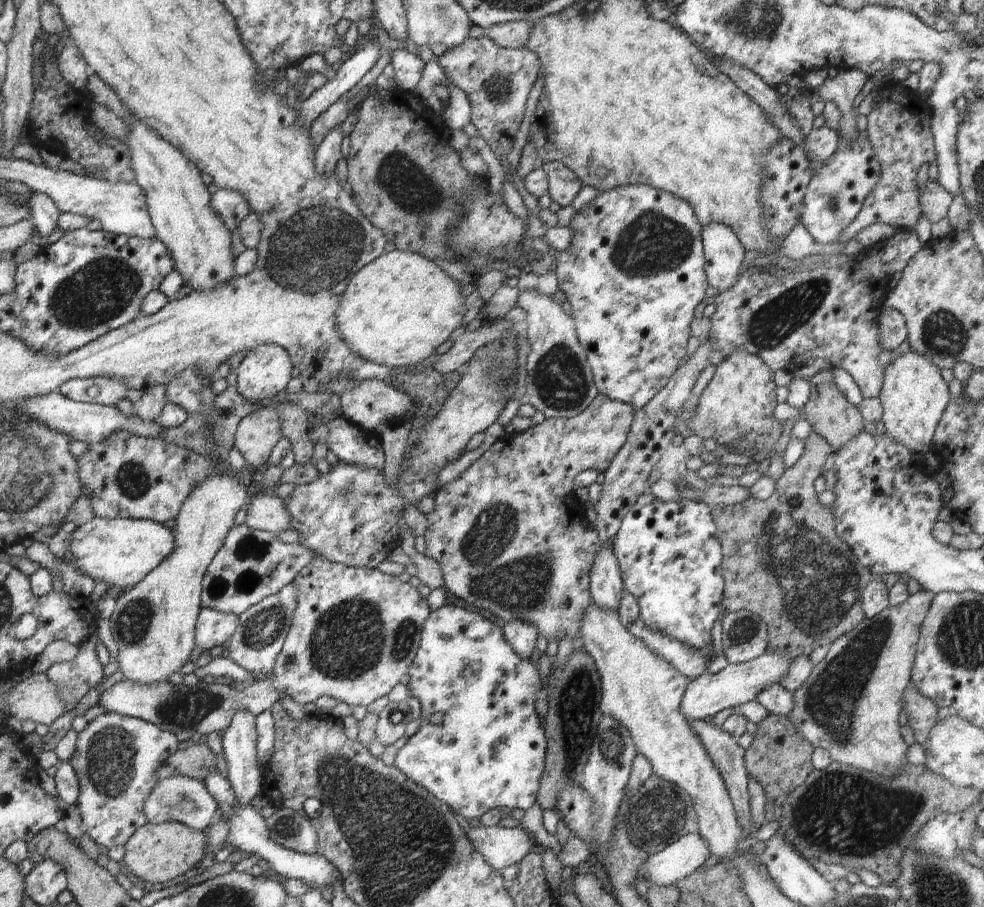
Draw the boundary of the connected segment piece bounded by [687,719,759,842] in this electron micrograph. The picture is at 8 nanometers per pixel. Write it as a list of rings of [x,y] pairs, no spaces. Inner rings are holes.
[[[687,719],[692,727],[692,730],[698,735],[702,741],[706,752],[710,755],[712,762],[718,769],[726,788],[728,789],[732,804],[735,808],[736,818],[739,822],[741,831],[743,832],[744,842],[748,837],[753,835],[759,828],[752,820],[751,808],[749,805],[749,792],[747,789],[748,781],[750,780],[747,770],[745,769],[745,750],[737,743],[737,738],[725,733],[722,729],[714,726],[714,724],[702,720]]]

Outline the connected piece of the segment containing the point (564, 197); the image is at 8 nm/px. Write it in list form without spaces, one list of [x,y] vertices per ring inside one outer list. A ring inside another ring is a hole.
[[[556,161],[537,162],[537,165],[546,171],[549,182],[548,192],[552,200],[561,207],[570,206],[584,185],[576,174]]]

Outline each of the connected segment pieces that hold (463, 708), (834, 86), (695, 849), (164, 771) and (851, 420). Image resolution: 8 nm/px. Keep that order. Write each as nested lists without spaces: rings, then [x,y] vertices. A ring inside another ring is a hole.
[[[445,604],[441,608],[430,611],[428,618],[423,622],[421,641],[419,642],[418,652],[412,661],[410,667],[407,668],[408,676],[408,690],[409,696],[418,698],[421,704],[422,722],[418,731],[414,733],[402,746],[397,750],[397,755],[393,765],[409,779],[417,782],[420,786],[424,787],[430,794],[433,794],[438,800],[447,804],[454,812],[460,814],[467,820],[472,818],[479,818],[488,810],[492,808],[520,808],[520,810],[528,810],[537,801],[537,790],[540,788],[540,779],[544,770],[546,760],[547,738],[545,737],[545,730],[542,728],[541,722],[536,713],[534,703],[538,698],[537,693],[543,687],[542,679],[540,679],[539,669],[536,664],[530,659],[522,658],[504,638],[503,629],[488,619],[485,619],[476,612],[470,612],[464,608]],[[440,712],[444,714],[440,724],[432,724],[428,718]]]
[[[842,68],[836,77],[825,79],[817,92],[817,98],[833,102],[841,110],[839,132],[848,143],[867,136],[867,131],[856,129],[858,113],[854,108],[854,98],[860,94],[867,80],[867,74],[861,70]]]
[[[690,833],[682,835],[664,850],[649,855],[637,873],[646,872],[651,886],[675,885],[680,879],[702,868],[710,856],[710,847],[702,835]]]
[[[195,744],[178,750],[157,770],[157,778],[183,776],[203,781],[209,773],[216,773],[216,754],[207,744]]]
[[[824,369],[816,373],[809,380],[810,396],[809,401],[803,406],[802,414],[794,417],[797,420],[806,420],[812,426],[812,431],[822,435],[836,452],[840,450],[853,436],[864,432],[863,426],[865,420],[857,409],[844,395],[834,382],[833,373],[829,369]]]

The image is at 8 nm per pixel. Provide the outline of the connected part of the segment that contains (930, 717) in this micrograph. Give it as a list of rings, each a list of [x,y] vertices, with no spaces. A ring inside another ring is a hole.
[[[911,682],[908,690],[903,694],[903,710],[908,716],[907,724],[914,730],[915,742],[922,744],[927,740],[931,728],[938,722],[938,707],[928,697],[921,695],[920,692],[913,687]]]

